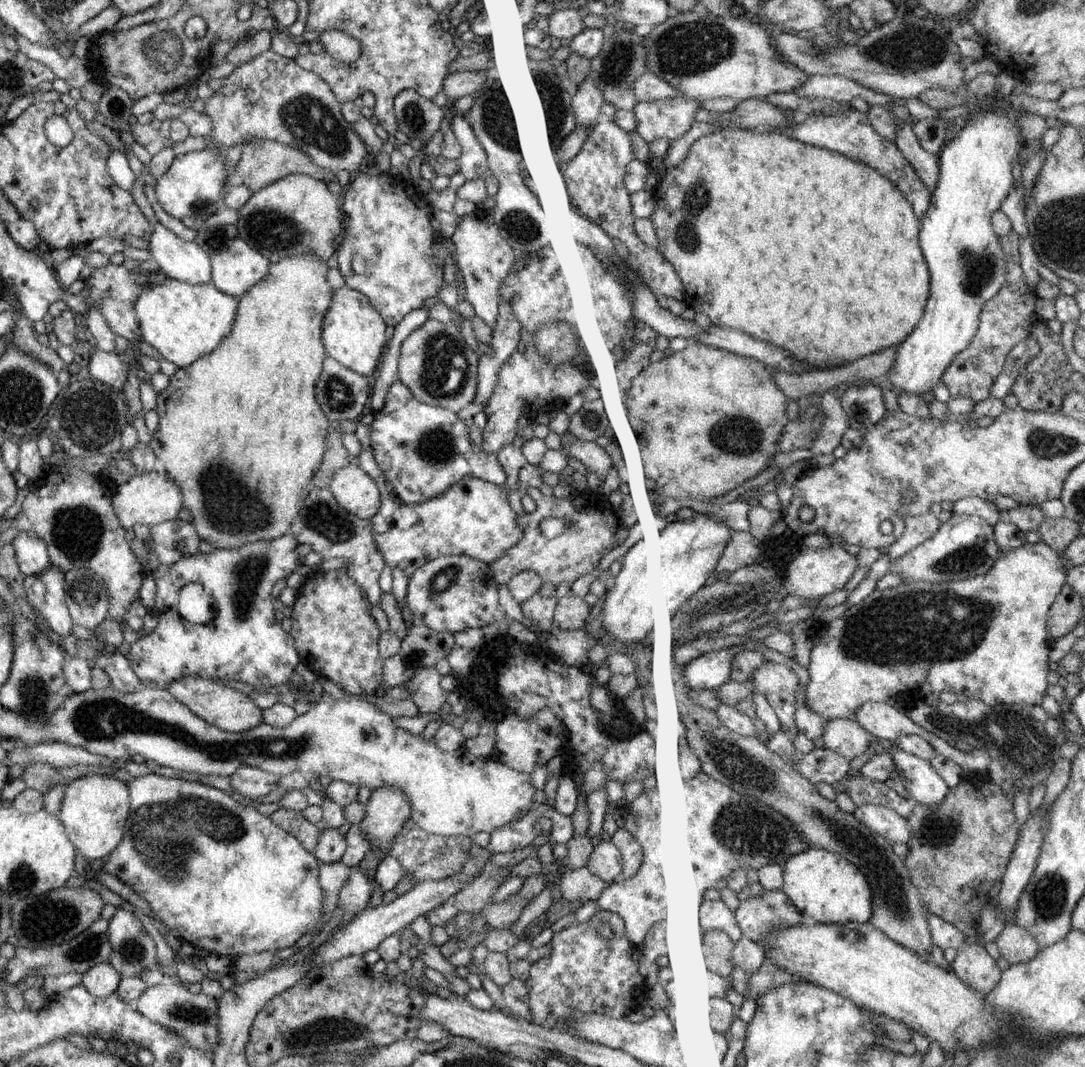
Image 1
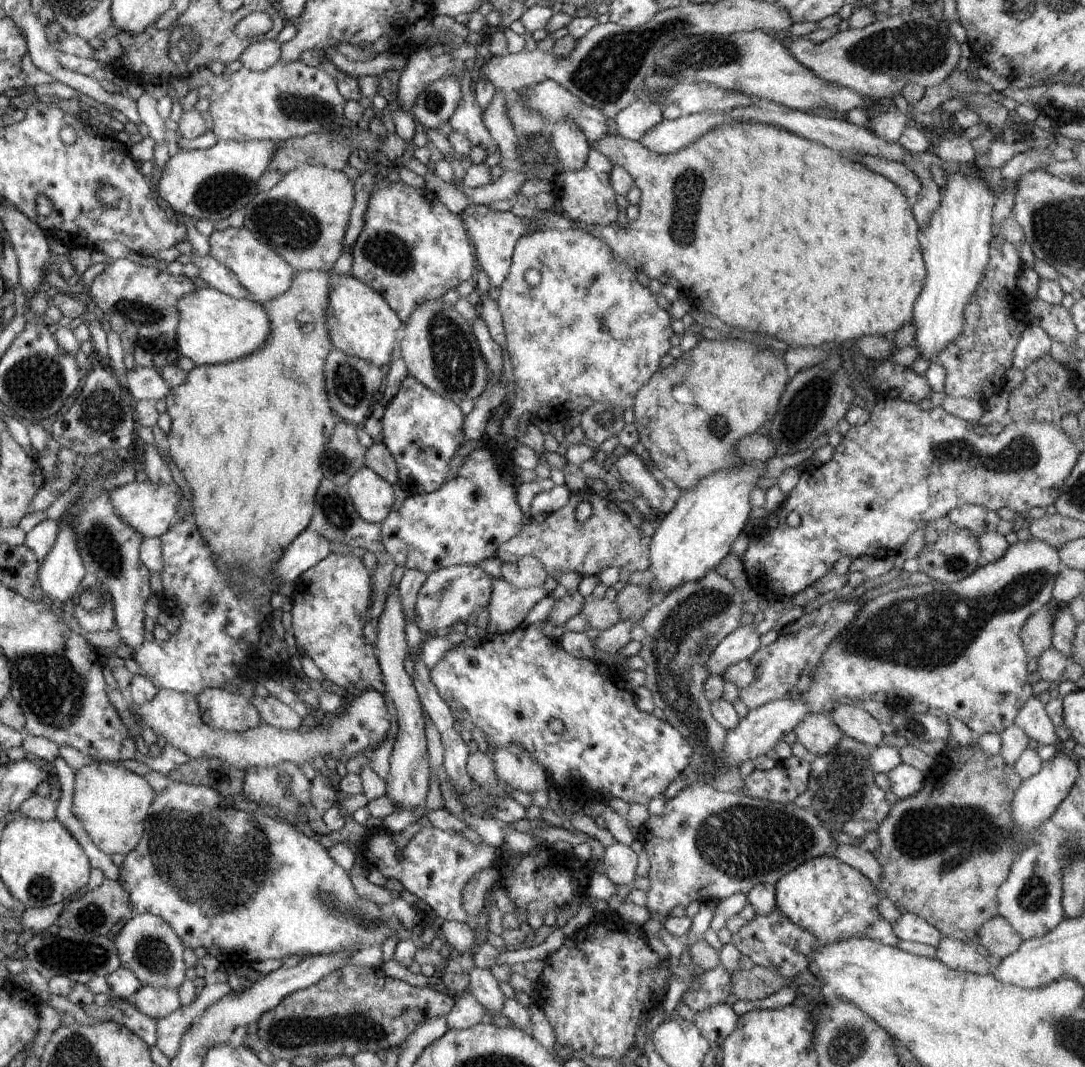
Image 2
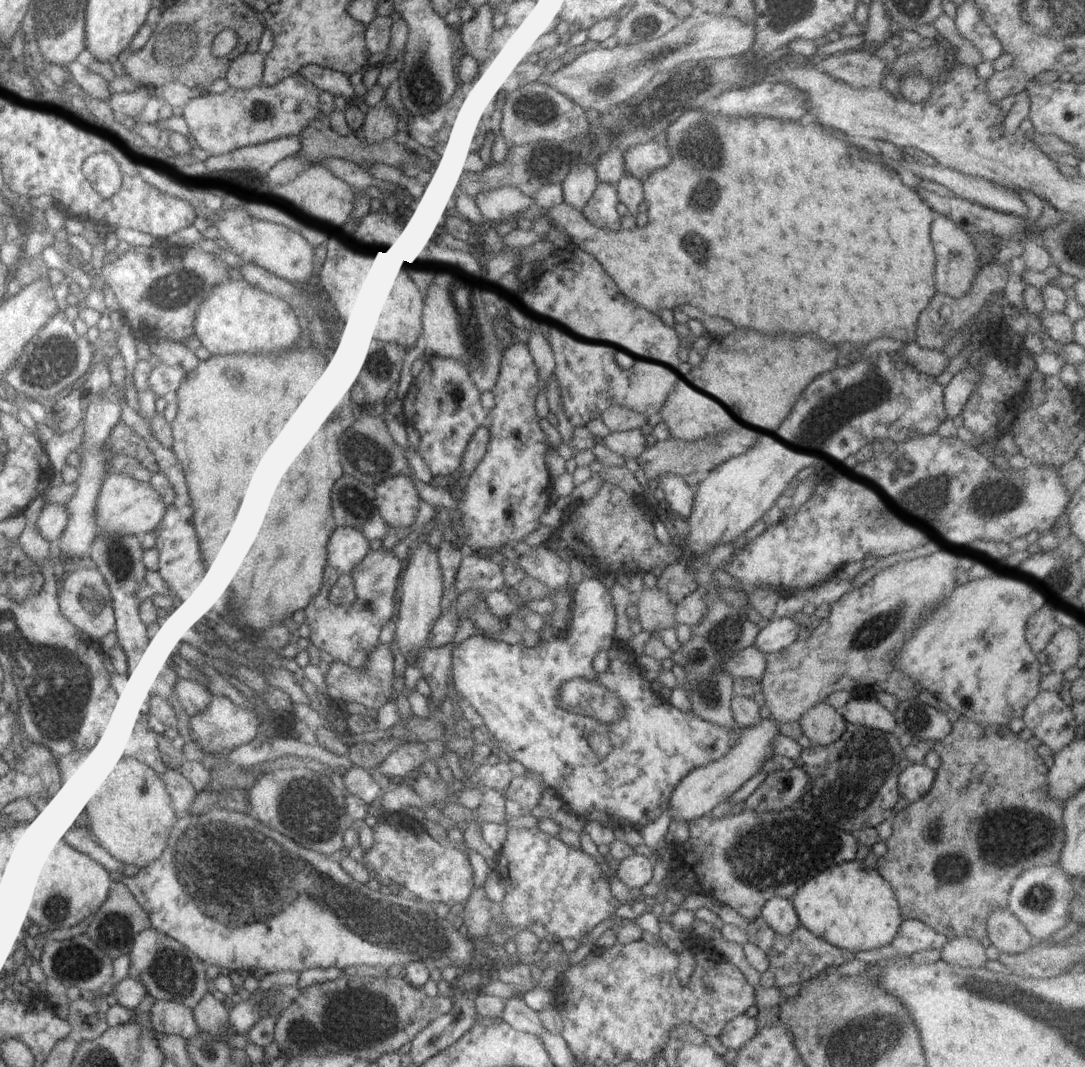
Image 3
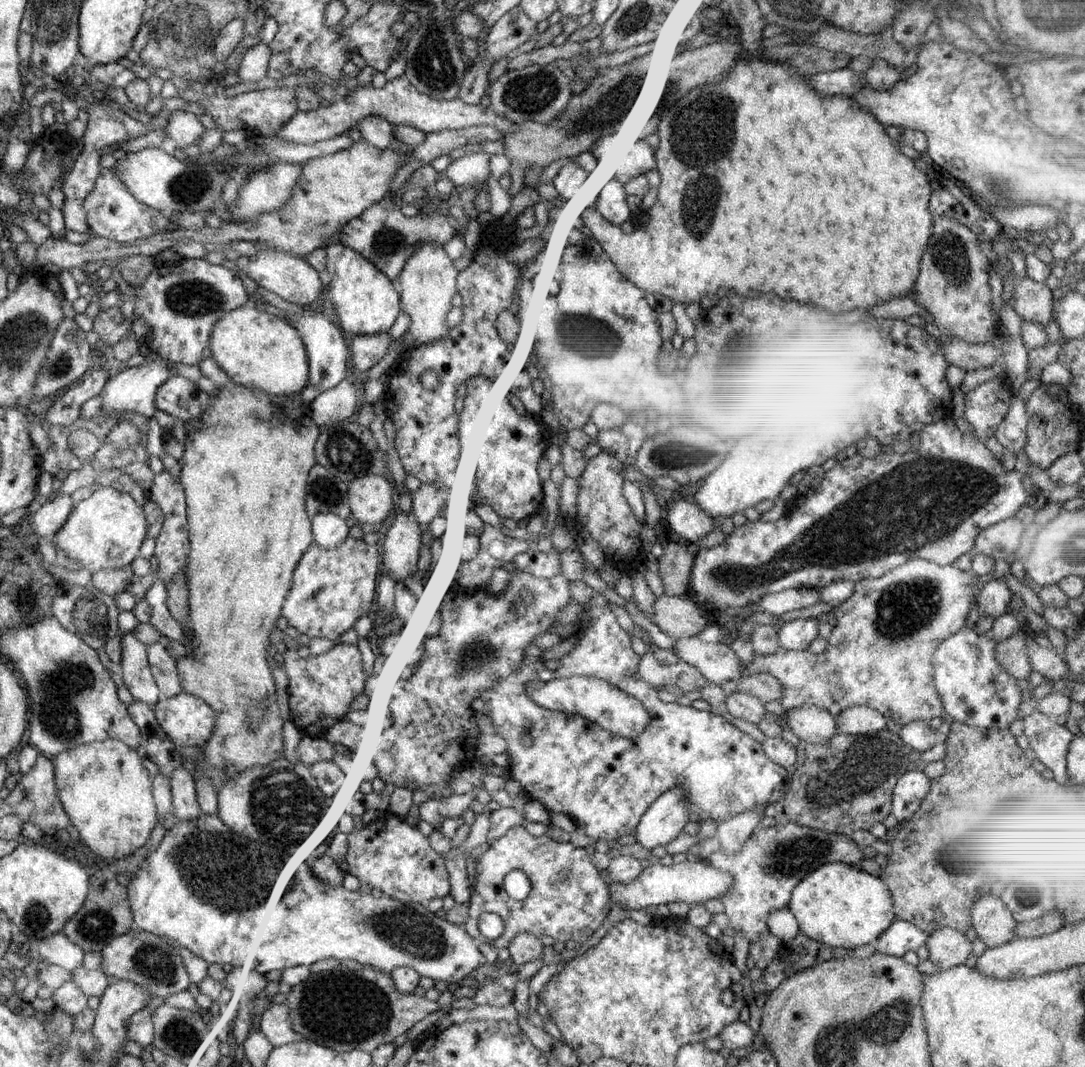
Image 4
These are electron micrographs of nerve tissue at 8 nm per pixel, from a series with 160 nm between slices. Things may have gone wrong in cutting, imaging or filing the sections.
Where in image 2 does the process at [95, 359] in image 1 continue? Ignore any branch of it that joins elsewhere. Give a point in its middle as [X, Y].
[144, 383]

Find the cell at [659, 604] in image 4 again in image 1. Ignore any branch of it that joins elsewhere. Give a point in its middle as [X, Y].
[571, 614]

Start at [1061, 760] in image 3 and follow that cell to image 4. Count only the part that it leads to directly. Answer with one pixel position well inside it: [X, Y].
[1084, 757]

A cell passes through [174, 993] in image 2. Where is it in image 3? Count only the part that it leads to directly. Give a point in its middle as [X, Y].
[166, 1018]

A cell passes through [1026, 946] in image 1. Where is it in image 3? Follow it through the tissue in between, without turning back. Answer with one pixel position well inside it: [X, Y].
[1005, 931]

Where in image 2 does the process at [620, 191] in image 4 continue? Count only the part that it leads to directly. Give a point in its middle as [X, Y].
[587, 196]

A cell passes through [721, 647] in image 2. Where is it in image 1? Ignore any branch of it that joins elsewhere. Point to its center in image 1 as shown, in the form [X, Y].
[710, 671]

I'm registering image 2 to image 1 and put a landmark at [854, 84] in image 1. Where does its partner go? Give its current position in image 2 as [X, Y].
[842, 86]

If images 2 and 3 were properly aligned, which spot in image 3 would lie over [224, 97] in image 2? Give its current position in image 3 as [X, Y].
[208, 106]

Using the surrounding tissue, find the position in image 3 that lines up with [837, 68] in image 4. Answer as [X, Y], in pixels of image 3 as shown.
[839, 80]

